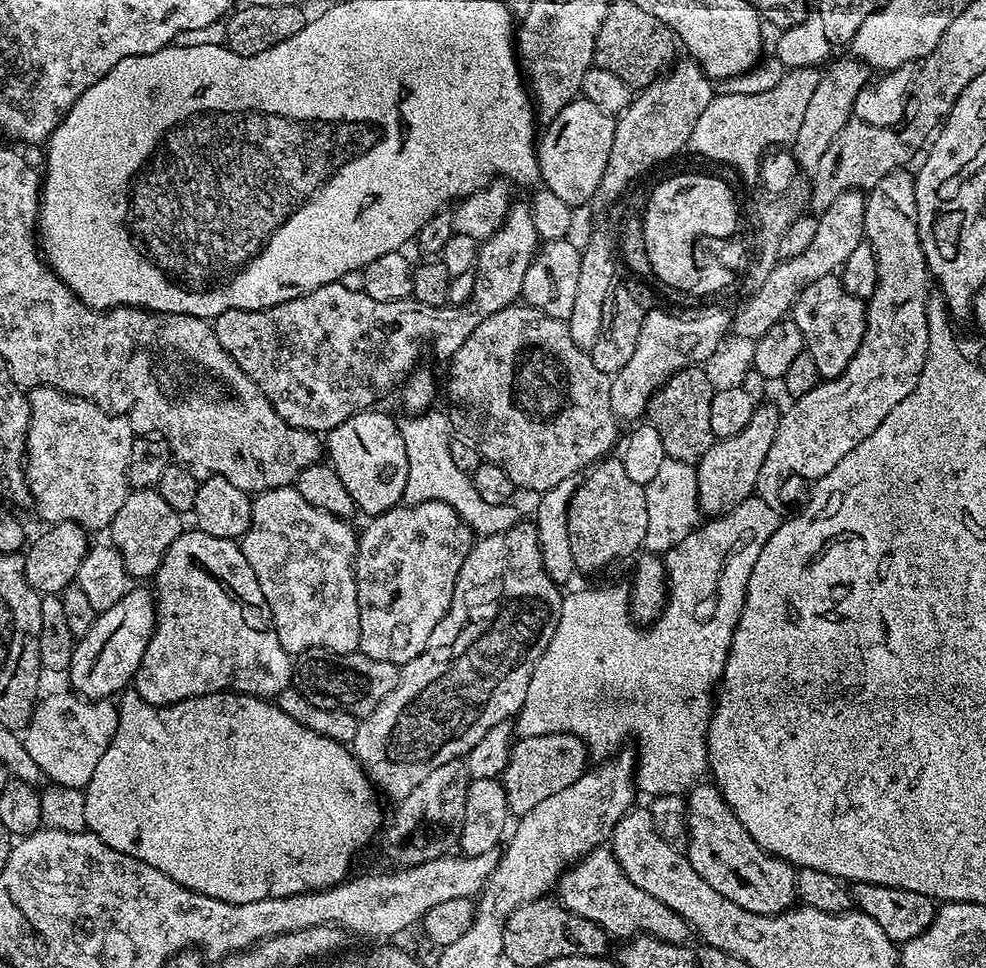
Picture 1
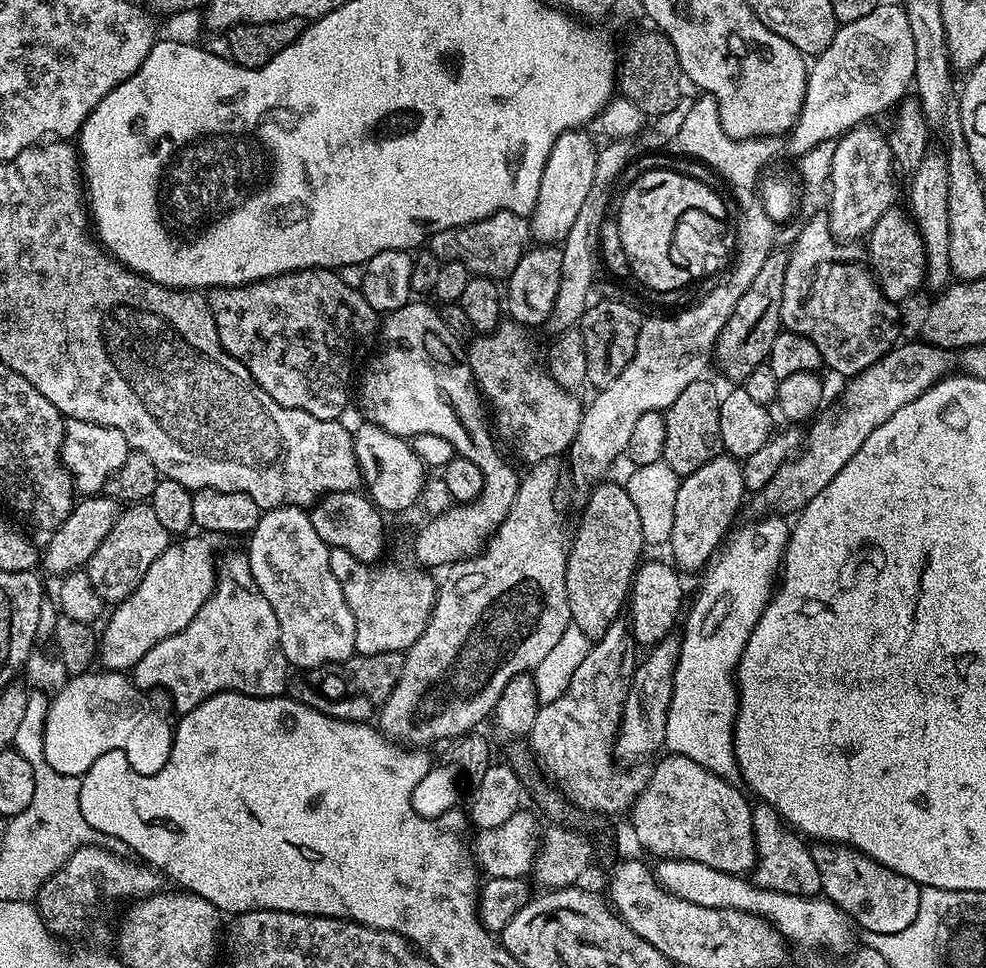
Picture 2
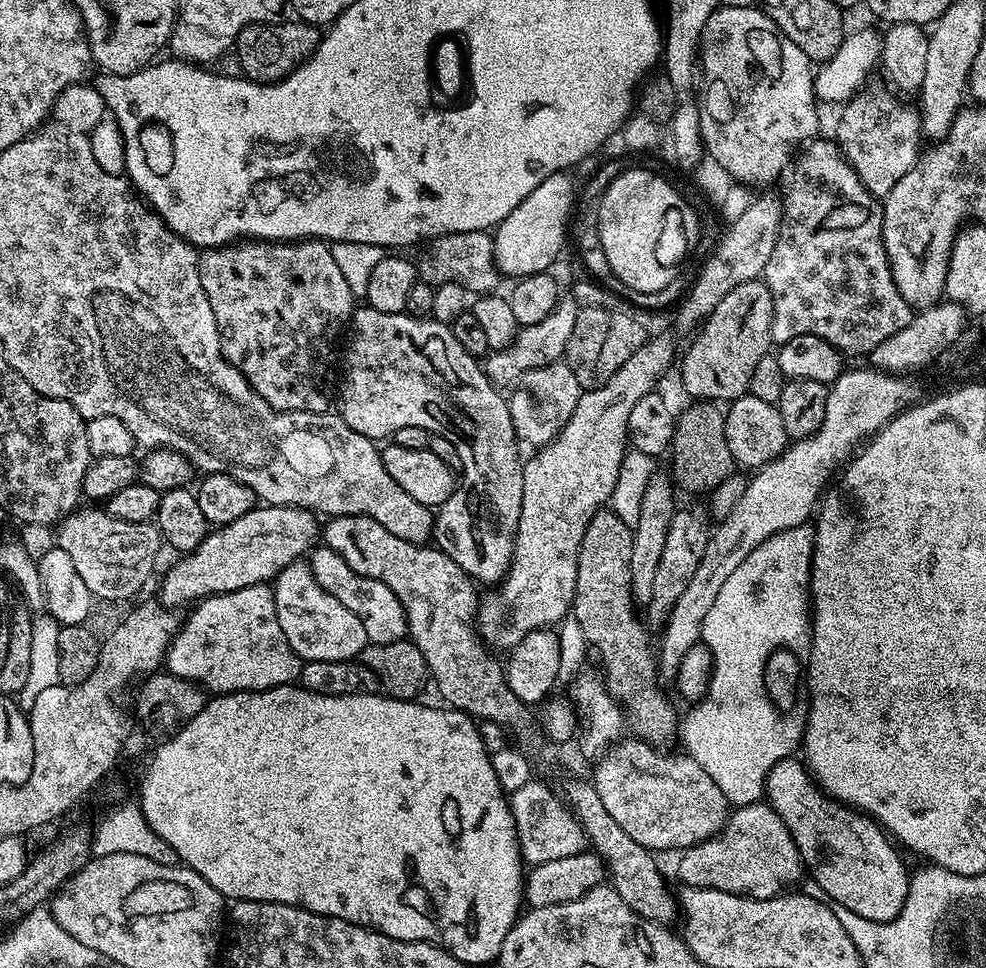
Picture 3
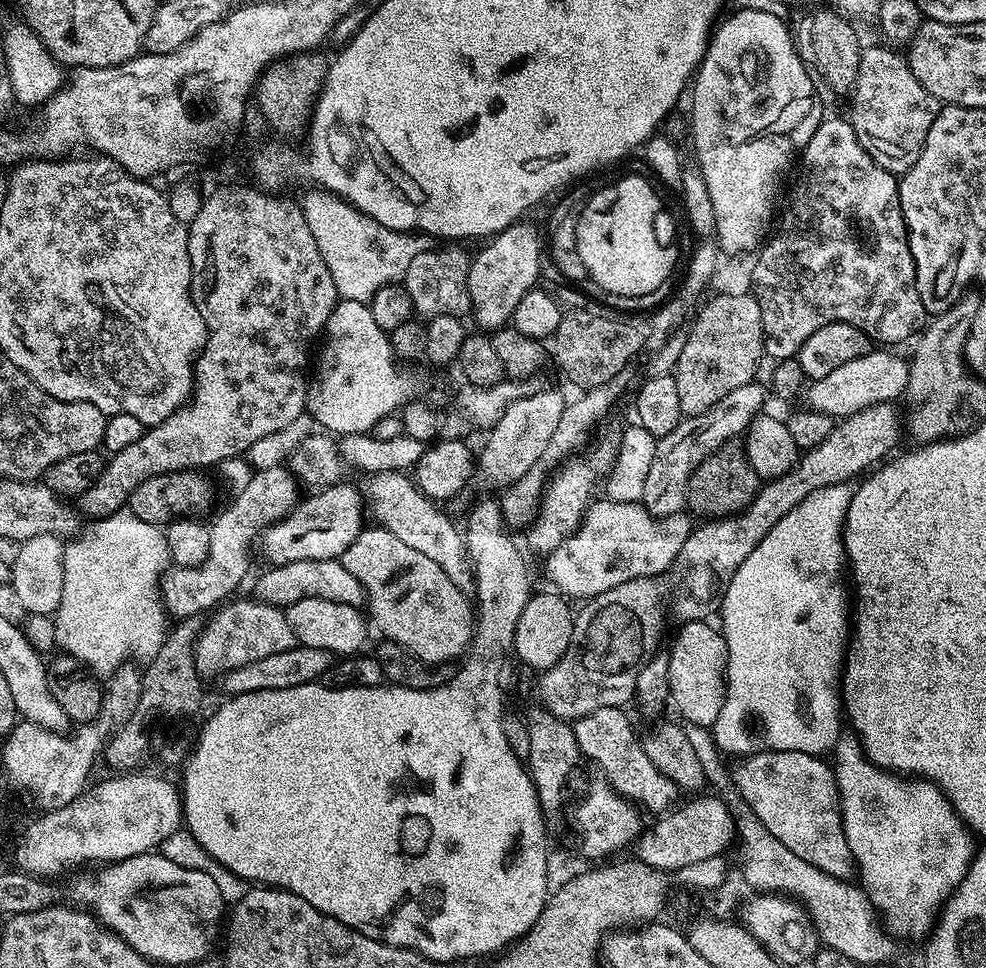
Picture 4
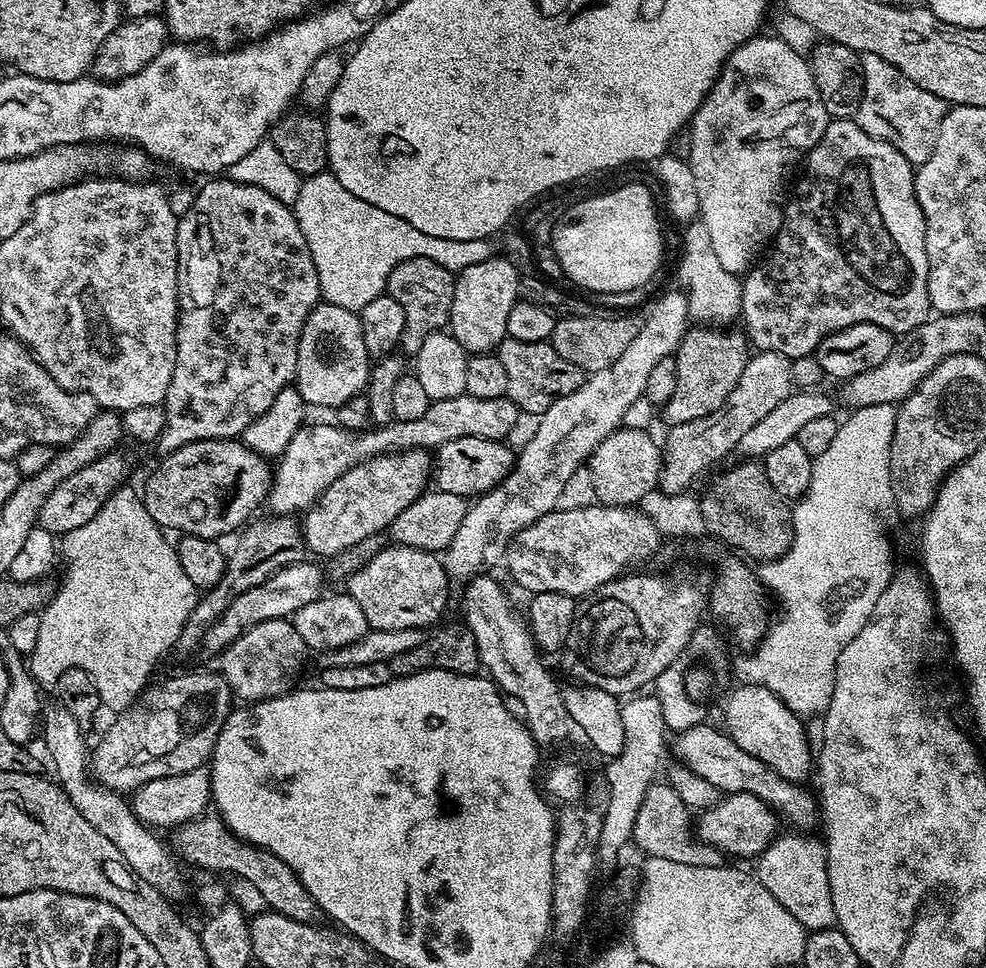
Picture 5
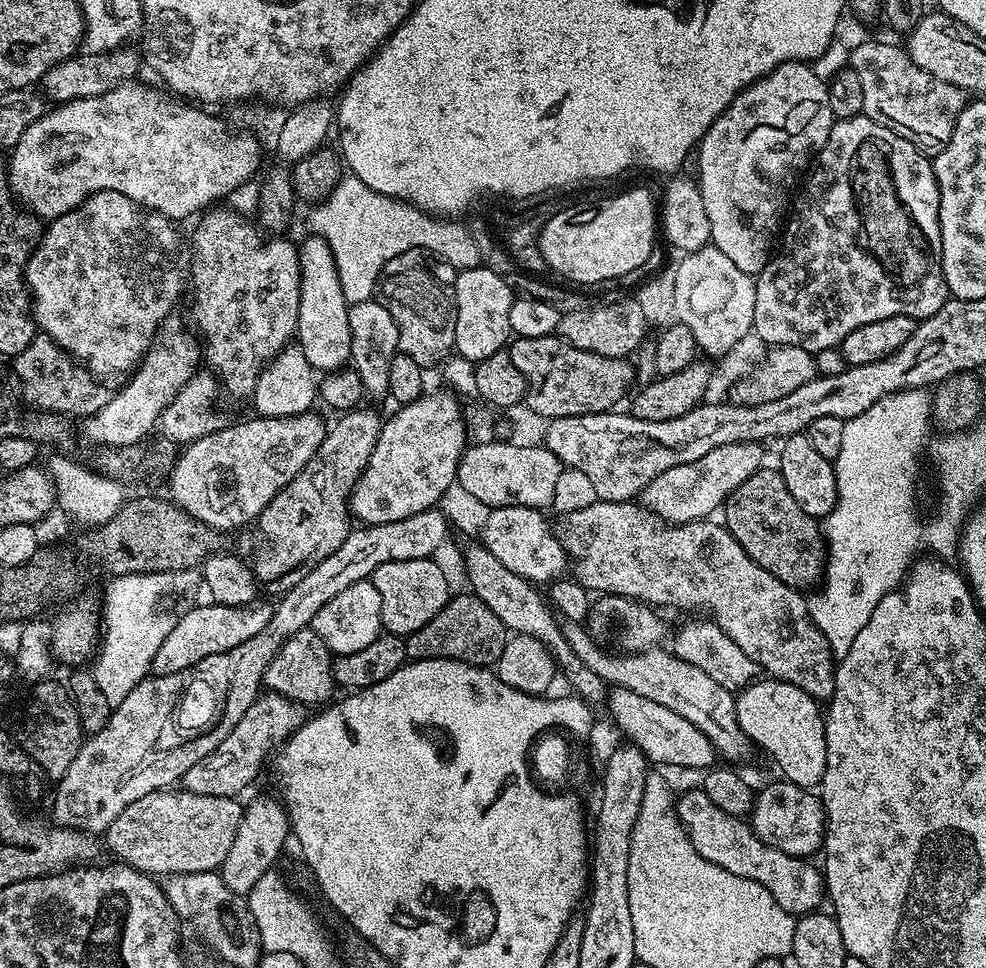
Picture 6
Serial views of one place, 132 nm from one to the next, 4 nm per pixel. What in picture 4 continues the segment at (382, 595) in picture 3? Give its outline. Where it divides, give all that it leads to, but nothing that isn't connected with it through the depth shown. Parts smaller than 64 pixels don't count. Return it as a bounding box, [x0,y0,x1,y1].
[255,560,366,609]

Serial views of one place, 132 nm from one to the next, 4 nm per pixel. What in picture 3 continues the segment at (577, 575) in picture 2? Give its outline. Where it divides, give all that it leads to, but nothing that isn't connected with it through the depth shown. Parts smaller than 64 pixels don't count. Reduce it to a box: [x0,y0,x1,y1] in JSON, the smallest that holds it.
[570,510,678,746]

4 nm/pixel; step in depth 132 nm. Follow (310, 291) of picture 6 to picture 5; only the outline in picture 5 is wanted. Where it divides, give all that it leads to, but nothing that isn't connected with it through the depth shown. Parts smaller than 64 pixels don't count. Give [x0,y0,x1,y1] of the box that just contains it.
[294,302,370,410]

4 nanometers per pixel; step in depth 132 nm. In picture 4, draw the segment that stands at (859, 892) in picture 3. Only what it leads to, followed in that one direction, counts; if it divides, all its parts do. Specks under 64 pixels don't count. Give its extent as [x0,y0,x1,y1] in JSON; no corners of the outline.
[731,750,857,881]

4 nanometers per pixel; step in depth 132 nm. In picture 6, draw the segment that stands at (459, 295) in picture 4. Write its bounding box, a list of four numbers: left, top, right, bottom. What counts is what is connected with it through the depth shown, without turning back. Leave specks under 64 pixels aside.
[378,251,456,365]

